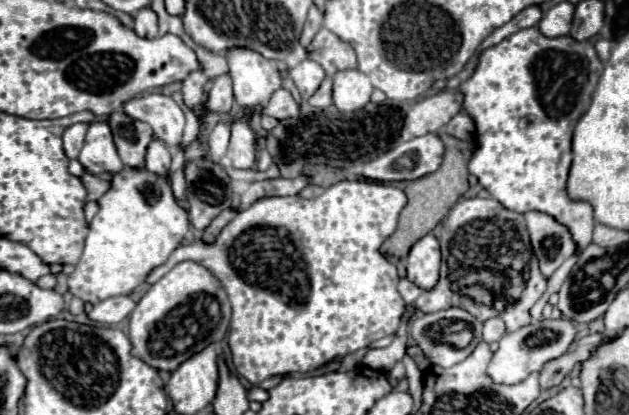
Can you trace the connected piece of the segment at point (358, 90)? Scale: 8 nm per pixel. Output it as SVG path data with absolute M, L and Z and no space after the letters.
M358 69L340 71L332 79L334 79L332 99L334 99L334 105L340 113L354 113L370 101L372 83Z

